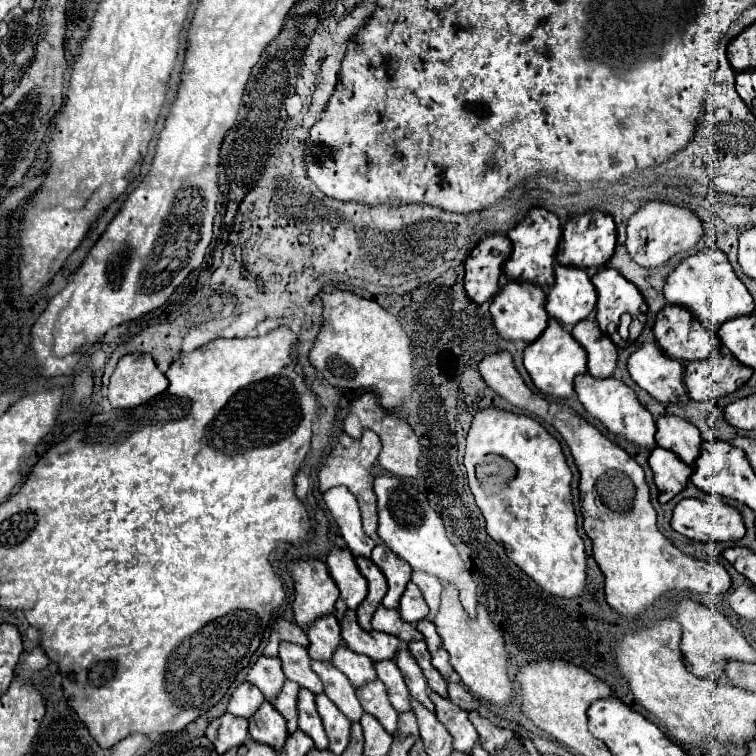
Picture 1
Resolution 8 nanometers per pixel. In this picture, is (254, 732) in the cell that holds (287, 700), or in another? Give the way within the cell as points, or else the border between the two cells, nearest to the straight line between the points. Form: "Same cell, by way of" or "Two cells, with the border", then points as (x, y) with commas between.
Two cells, with the border (272, 703), (272, 705), (285, 717), (287, 723), (287, 730), (289, 731), (290, 735)

